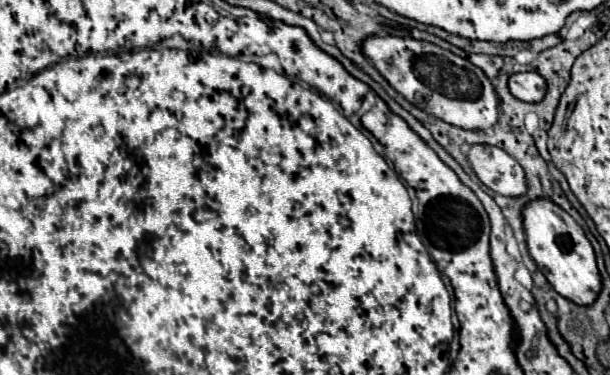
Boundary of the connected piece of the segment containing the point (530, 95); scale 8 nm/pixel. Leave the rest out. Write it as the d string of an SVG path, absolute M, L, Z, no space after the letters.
M517 72L509 78L509 90L517 100L539 102L545 96L545 80L537 72Z

